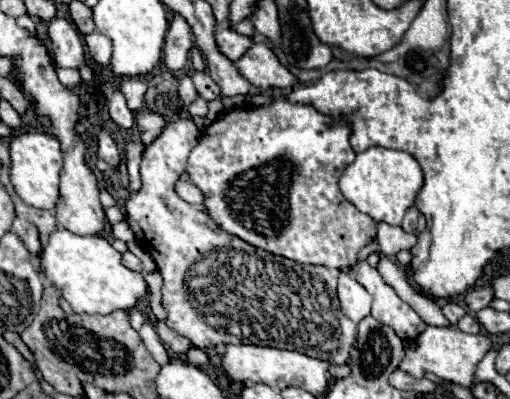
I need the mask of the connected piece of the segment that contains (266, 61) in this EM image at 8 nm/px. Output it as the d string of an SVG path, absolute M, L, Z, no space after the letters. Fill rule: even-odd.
M252 44L250 52L246 52L242 60L236 60L234 66L242 78L260 90L290 88L296 84L296 78L278 62L276 54L266 44Z

